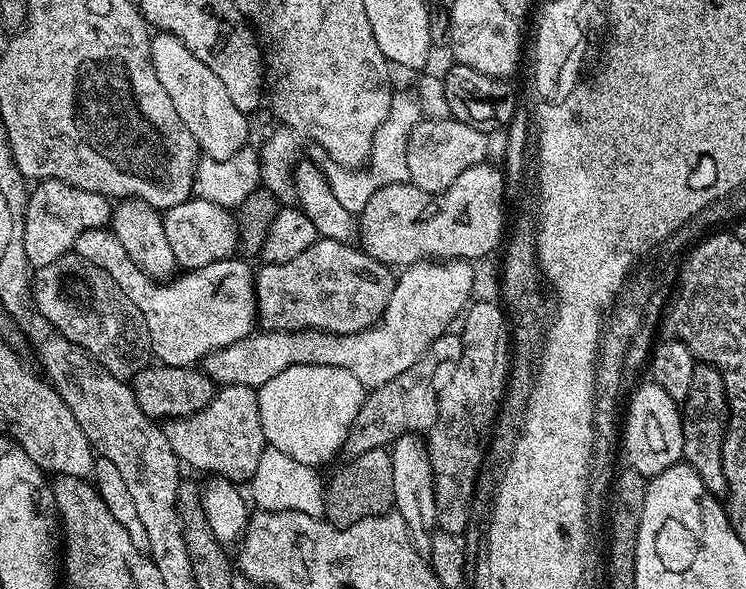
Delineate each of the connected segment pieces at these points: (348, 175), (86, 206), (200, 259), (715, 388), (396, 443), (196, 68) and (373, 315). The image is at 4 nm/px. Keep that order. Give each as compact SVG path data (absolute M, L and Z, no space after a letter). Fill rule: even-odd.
M397 91L390 102L390 110L378 126L374 134L372 149L368 155L368 163L363 170L353 170L344 168L337 164L335 160L325 159L322 164L322 171L328 180L330 190L334 192L334 198L338 198L338 203L346 206L353 214L359 214L370 202L370 198L382 186L391 184L403 184L408 180L408 167L406 166L406 150L408 149L408 139L414 130L414 126L422 119L420 102L415 95Z
M41 180L31 189L29 208L24 216L24 249L26 258L32 263L33 269L50 266L59 256L67 256L75 249L78 234L82 230L94 230L105 227L112 219L113 205L108 204L109 197L102 192L92 192L89 188L75 188L66 182L57 180Z
M193 198L163 213L167 241L181 269L201 268L210 263L227 261L228 255L237 251L240 235L236 229L235 215L222 205Z
M697 363L696 377L690 386L688 397L682 401L682 450L683 463L692 467L694 474L702 478L706 490L720 498L727 493L728 483L722 470L722 442L726 417L728 416L728 397L724 395L724 383L719 368L713 364Z
M404 433L394 439L391 448L391 465L393 469L393 483L395 511L402 514L406 522L407 532L410 534L410 546L418 552L418 556L428 559L433 542L433 534L437 531L437 502L434 500L433 470L430 466L427 445L415 433Z
M157 31L152 36L150 58L154 62L154 74L158 74L158 82L170 94L170 102L174 102L174 110L178 110L178 118L190 130L197 149L209 160L230 158L232 154L242 150L249 143L249 117L234 102L230 102L230 94L226 94L220 79L210 71L210 66L198 62L190 50L178 38L168 32Z
M318 238L310 250L281 264L261 263L254 278L256 318L265 332L317 328L334 334L361 332L377 324L396 285L393 269L343 240Z

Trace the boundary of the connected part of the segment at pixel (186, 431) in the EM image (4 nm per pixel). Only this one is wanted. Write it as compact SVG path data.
M225 384L198 414L181 420L169 420L163 425L166 438L181 465L197 468L204 474L224 476L230 481L251 481L254 470L266 447L262 430L262 414L258 410L257 389L250 386Z

